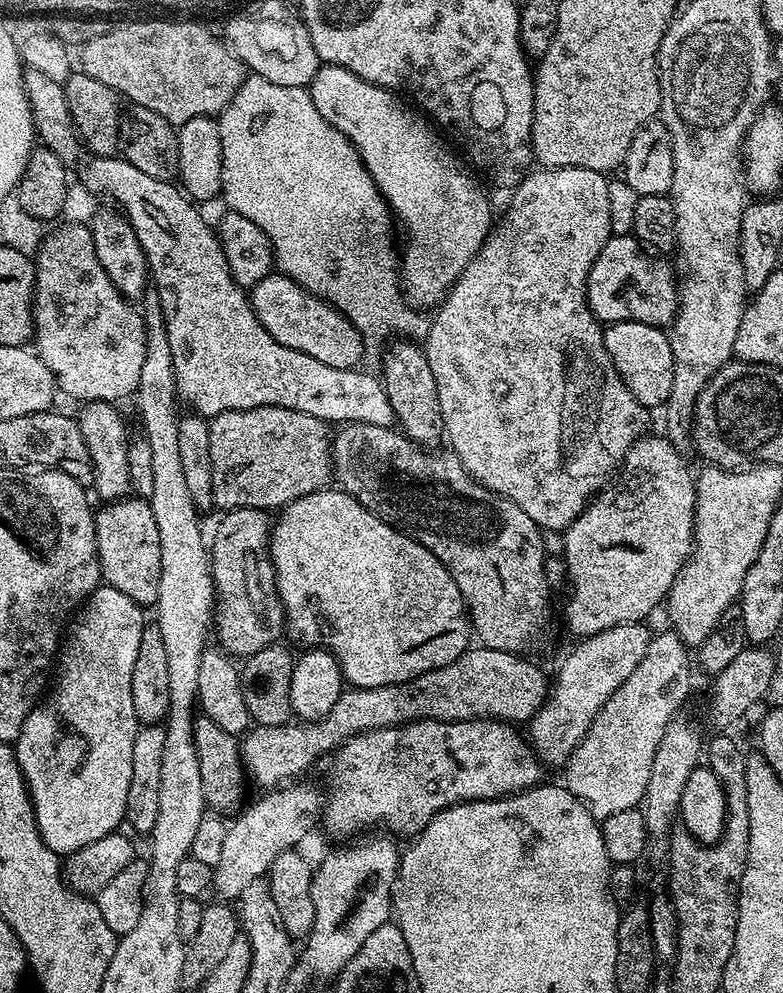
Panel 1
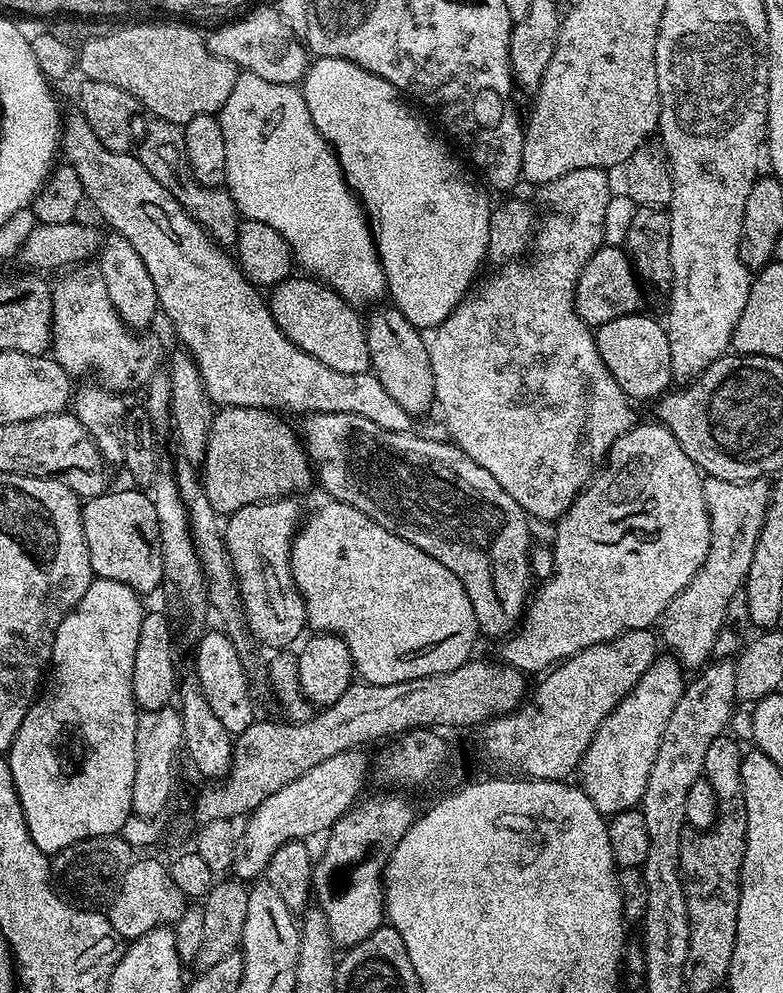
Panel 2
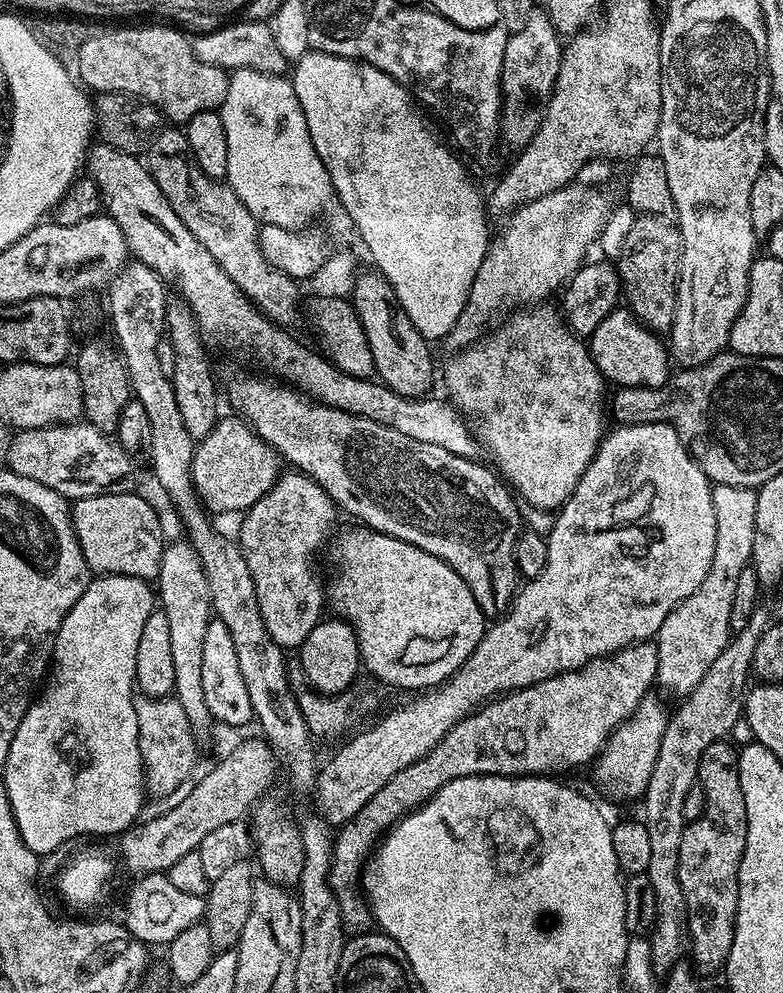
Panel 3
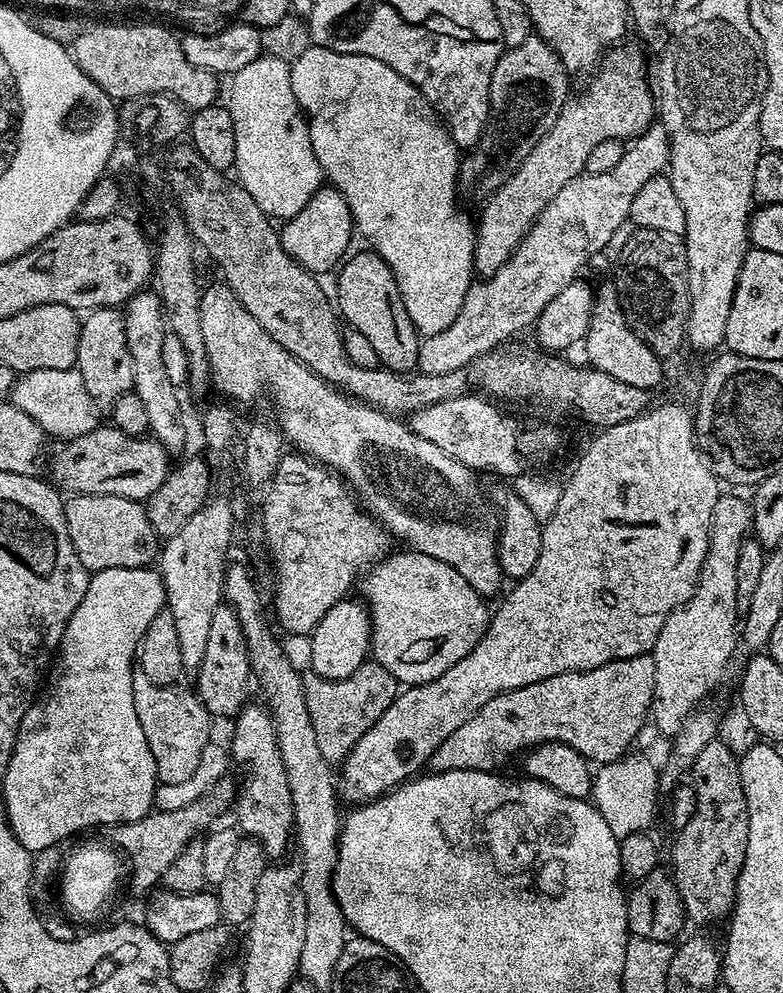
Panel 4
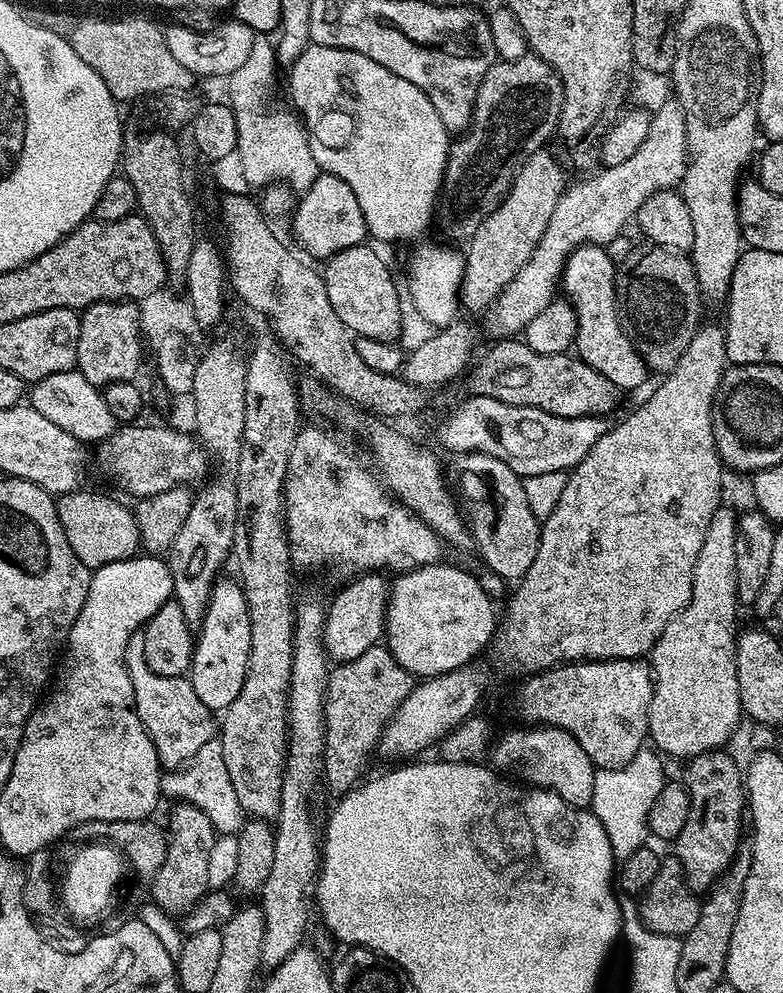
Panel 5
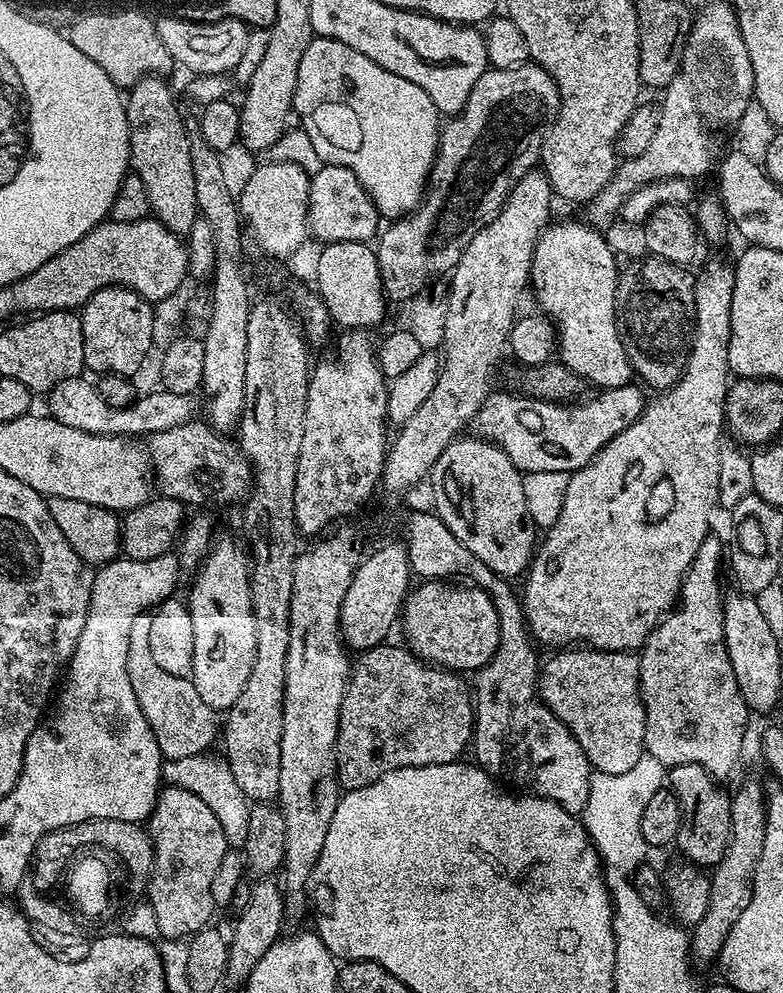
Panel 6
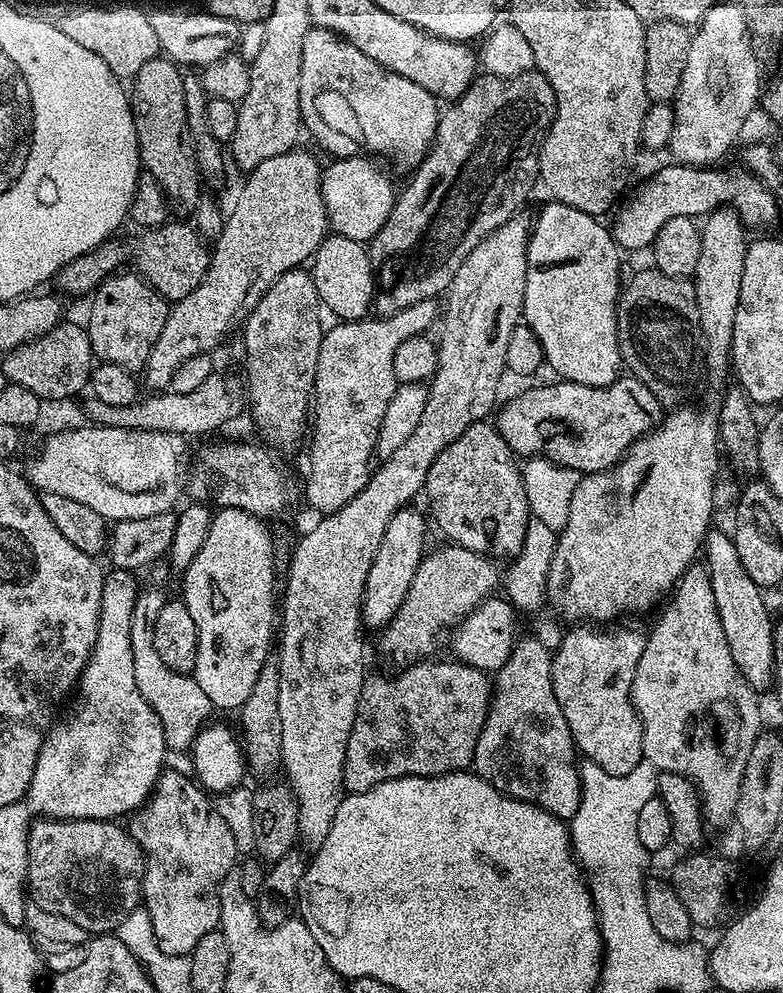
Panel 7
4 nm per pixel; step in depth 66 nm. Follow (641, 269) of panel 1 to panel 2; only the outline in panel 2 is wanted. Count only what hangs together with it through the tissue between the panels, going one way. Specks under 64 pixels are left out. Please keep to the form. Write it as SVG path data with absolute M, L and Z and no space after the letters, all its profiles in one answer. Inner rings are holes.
M601 246L586 262L576 283L574 306L578 318L582 318L590 326L599 326L619 316L639 313L640 287L641 281L627 251L620 246Z

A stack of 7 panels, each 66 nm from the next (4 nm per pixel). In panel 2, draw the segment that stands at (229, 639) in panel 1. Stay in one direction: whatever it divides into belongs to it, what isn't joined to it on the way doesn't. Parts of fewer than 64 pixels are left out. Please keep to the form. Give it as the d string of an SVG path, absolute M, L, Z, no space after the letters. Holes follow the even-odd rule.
M281 498L242 506L242 510L231 513L222 524L224 545L232 560L236 585L240 587L240 603L244 606L248 634L257 645L265 644L271 650L295 645L305 635L308 623L308 611L292 581L290 566L292 537L302 523L302 512L300 516L296 502L292 498Z

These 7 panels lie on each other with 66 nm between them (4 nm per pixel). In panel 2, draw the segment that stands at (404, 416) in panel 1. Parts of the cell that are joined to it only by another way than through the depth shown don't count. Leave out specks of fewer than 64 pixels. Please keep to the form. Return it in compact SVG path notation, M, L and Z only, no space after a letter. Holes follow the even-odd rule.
M377 307L372 317L367 317L368 345L370 346L371 371L382 382L386 394L402 406L414 418L436 404L436 391L434 390L434 370L430 366L430 354L421 329L416 328L396 309Z

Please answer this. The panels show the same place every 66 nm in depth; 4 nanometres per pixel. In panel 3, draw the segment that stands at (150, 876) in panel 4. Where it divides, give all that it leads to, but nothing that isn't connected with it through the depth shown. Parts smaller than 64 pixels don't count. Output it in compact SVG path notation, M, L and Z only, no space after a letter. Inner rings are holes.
M263 738L234 745L196 785L193 783L188 788L186 798L174 810L153 821L137 823L123 833L132 868L139 868L143 876L151 872L167 873L178 858L186 858L186 854L196 851L210 830L218 830L218 826L226 826L226 822L244 820L271 786L276 776L276 762L278 764L277 753Z

